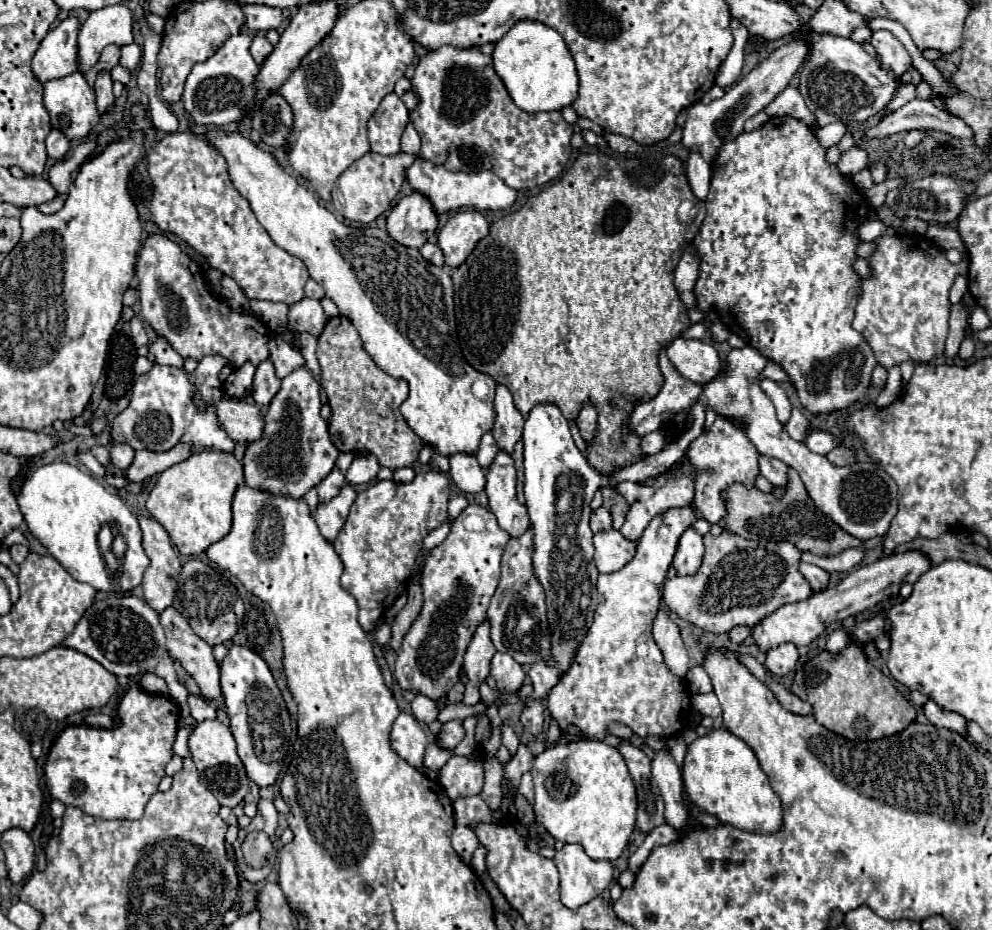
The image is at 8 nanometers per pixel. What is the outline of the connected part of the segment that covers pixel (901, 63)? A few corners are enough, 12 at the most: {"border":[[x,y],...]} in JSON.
{"border":[[875,31],[871,45],[879,61],[901,77],[911,55],[889,31]]}

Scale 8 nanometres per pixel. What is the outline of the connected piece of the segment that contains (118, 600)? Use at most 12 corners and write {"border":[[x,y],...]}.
{"border":[[103,595],[63,645],[113,675],[155,673],[189,715],[159,613]]}

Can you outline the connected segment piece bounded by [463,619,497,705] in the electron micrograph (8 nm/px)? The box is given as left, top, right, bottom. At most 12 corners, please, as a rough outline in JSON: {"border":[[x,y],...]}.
{"border":[[489,619],[477,629],[465,653],[463,703],[479,703],[479,683],[489,675],[495,645]]}

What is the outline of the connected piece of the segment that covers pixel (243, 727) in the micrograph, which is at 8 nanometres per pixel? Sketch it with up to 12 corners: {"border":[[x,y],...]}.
{"border":[[231,645],[221,691],[247,777],[275,785],[289,711],[267,663]]}

